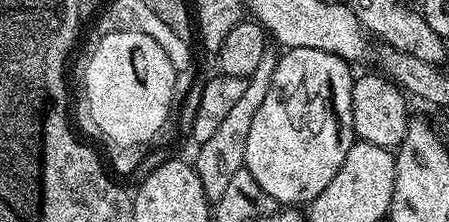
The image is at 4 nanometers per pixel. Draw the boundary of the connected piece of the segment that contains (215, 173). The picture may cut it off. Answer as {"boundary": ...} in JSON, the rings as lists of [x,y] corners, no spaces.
{"boundary":[[[269,50],[262,54],[262,62],[258,62],[258,70],[254,70],[254,74],[246,79],[246,90],[242,93],[242,99],[230,109],[228,117],[219,124],[216,133],[211,138],[206,138],[206,142],[195,149],[197,152],[194,167],[202,182],[204,197],[209,202],[222,198],[235,172],[245,168],[246,137],[250,134],[254,114],[258,114],[258,106],[262,106],[266,98],[266,90],[270,90],[270,78],[274,74],[278,59],[277,53],[274,52]]]}

